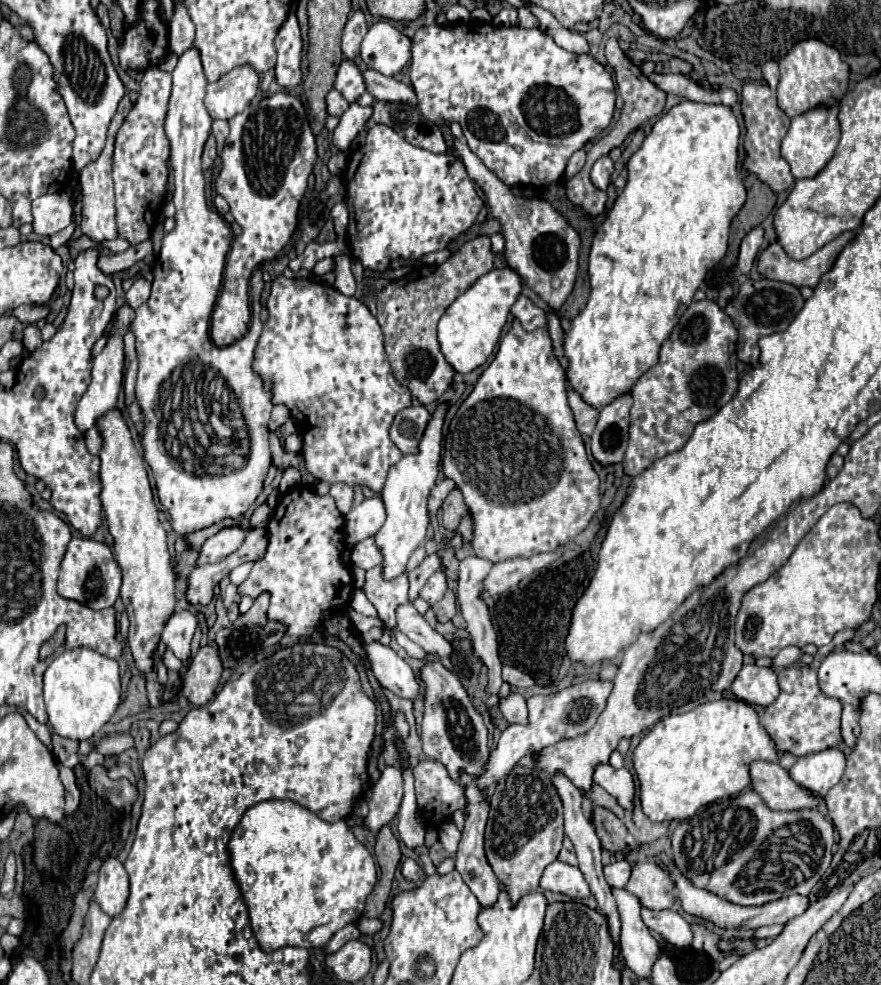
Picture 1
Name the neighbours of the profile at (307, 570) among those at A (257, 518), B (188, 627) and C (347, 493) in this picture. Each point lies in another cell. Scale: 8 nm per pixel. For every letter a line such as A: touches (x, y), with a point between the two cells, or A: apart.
A: touches (270, 519)
B: apart
C: touches (335, 504)

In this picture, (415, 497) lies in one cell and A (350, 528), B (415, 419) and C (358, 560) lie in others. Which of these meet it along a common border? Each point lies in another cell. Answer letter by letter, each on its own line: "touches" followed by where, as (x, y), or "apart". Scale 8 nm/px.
A: touches (385, 515)
B: touches (421, 439)
C: touches (378, 549)

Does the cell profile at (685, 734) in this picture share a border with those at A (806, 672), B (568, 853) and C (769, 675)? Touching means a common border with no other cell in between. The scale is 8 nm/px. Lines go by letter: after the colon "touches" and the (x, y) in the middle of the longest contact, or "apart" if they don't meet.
A: touches (768, 734)
B: apart
C: touches (747, 703)

